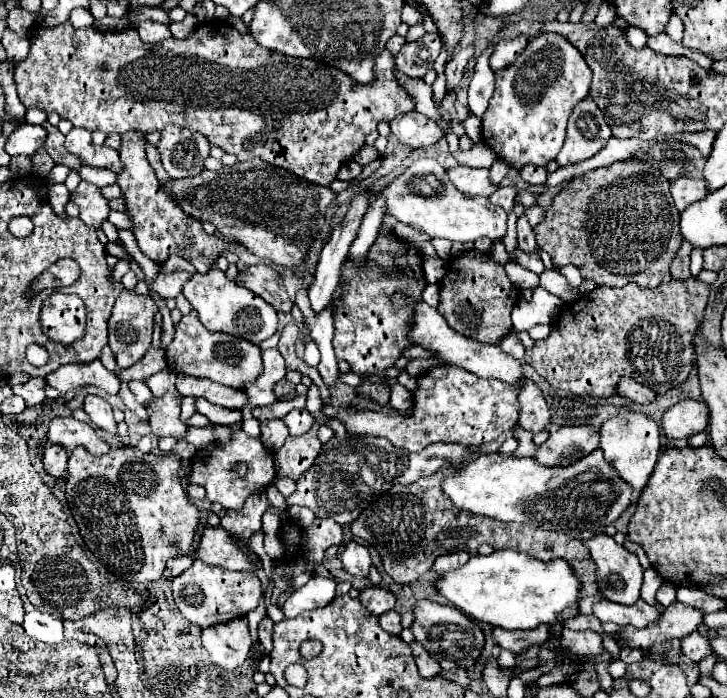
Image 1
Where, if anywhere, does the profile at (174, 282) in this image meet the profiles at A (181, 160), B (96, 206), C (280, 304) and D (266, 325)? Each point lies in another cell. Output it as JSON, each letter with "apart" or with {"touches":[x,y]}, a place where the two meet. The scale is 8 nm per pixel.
{"A":"apart","B":"apart","C":"apart","D":{"touches":[185,282]}}

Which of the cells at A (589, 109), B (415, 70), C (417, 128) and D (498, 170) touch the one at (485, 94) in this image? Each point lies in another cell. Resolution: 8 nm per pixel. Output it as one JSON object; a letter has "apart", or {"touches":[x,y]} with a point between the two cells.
{"A":"apart","B":"apart","C":"apart","D":"apart"}

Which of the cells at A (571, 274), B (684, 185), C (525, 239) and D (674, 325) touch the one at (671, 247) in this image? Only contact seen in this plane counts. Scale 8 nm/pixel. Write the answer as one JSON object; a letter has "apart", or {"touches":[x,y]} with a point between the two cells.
{"A":{"touches":[576,268]},"B":{"touches":[672,199]},"C":{"touches":[535,237]},"D":{"touches":[636,284]}}

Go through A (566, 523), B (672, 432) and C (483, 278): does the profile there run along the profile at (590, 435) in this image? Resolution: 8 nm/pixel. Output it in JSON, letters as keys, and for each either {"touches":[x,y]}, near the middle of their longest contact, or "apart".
{"A":{"touches":[564,466]},"B":"apart","C":"apart"}

